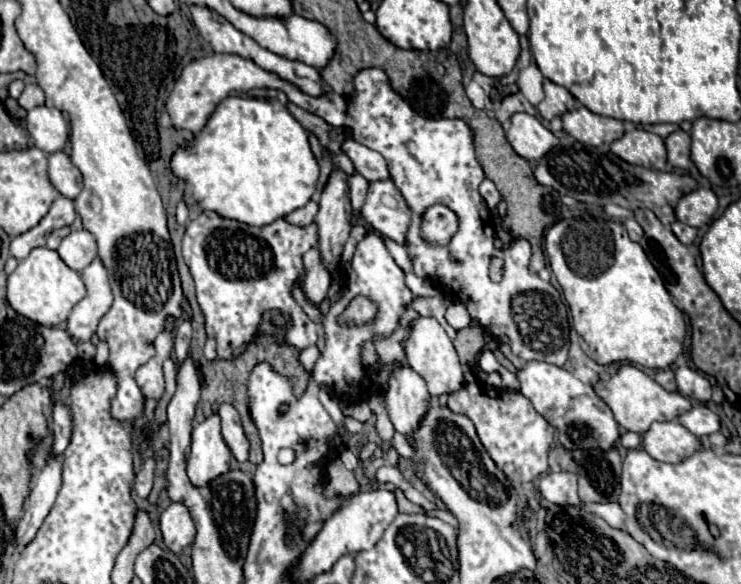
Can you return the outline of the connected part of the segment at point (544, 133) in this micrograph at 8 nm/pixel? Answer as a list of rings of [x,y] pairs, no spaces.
[[[523,112],[513,114],[507,140],[521,158],[535,160],[535,162],[541,160],[553,146],[559,144],[553,132],[549,132],[535,116]]]

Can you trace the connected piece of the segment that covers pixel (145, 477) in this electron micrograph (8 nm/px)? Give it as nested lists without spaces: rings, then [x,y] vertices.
[[[153,457],[147,458],[135,478],[135,490],[141,498],[147,498],[149,492],[151,492],[155,476],[156,462]]]

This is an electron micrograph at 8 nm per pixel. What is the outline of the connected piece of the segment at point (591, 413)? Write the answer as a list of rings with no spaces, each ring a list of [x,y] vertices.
[[[525,362],[525,366],[517,370],[517,378],[521,382],[521,394],[531,400],[531,404],[537,408],[537,412],[545,420],[549,420],[549,424],[553,424],[553,428],[559,432],[559,442],[563,448],[567,450],[611,450],[617,446],[621,438],[621,428],[617,420],[613,418],[611,408],[595,394],[591,384],[581,382],[565,368],[559,368],[547,362]]]

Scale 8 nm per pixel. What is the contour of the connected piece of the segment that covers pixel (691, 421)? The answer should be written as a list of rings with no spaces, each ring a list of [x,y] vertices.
[[[705,404],[695,406],[691,412],[679,416],[679,422],[697,436],[709,436],[721,430],[721,418],[709,410]]]

